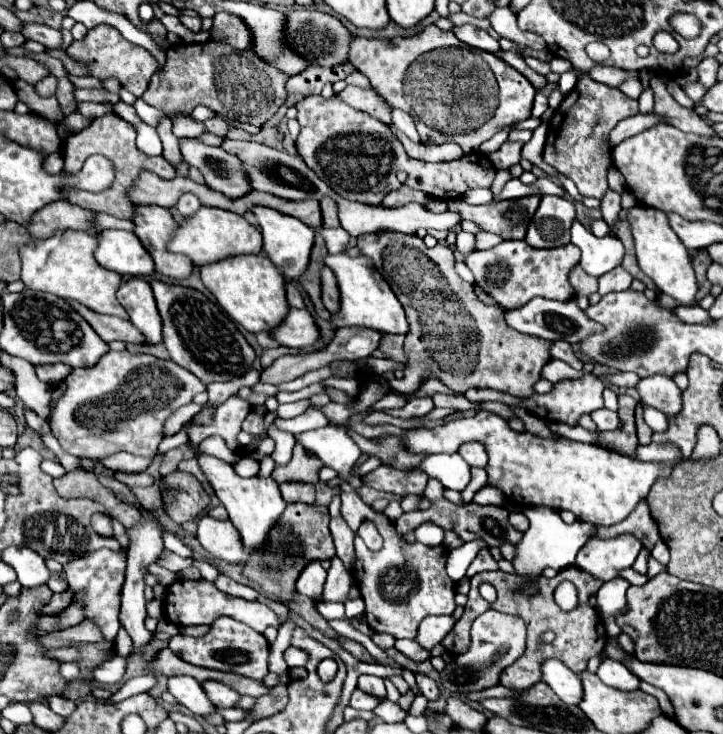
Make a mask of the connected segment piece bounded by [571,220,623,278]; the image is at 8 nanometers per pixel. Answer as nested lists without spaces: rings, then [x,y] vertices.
[[[579,220],[571,226],[571,242],[581,248],[581,266],[591,276],[603,276],[623,260],[623,242],[617,236],[597,238]]]

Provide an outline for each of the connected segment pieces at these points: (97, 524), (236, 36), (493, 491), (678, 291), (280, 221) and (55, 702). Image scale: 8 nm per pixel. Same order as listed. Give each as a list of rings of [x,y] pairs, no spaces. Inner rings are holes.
[[[95,512],[95,516],[91,516],[91,526],[97,534],[101,536],[113,536],[113,526],[111,526],[111,518],[107,514]]]
[[[219,12],[213,16],[211,40],[227,42],[227,44],[233,44],[233,48],[243,48],[243,50],[251,46],[251,34],[247,32],[247,26],[243,24],[243,20],[227,12]]]
[[[487,484],[487,486],[483,486],[481,490],[475,492],[473,502],[475,502],[475,504],[493,504],[493,506],[503,506],[505,496],[503,496],[503,492],[499,492],[499,488]]]
[[[635,206],[635,208],[631,208],[627,220],[633,230],[639,268],[657,284],[657,288],[663,294],[669,294],[681,306],[691,306],[697,296],[695,270],[691,266],[687,248],[683,246],[679,236],[671,230],[665,212],[649,208],[649,206]]]
[[[253,208],[259,226],[261,226],[261,234],[263,234],[263,250],[267,254],[267,258],[277,266],[277,270],[289,278],[289,280],[299,280],[299,276],[307,270],[309,264],[309,256],[311,256],[311,248],[313,248],[313,240],[315,240],[315,232],[303,224],[301,220],[281,214],[273,208]]]
[[[45,696],[43,698],[59,716],[63,716],[63,718],[67,718],[73,710],[75,710],[75,702],[73,700],[67,700],[67,698],[63,698],[63,696]]]

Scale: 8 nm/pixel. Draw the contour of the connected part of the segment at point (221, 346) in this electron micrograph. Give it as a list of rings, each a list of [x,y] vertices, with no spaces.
[[[153,280],[151,288],[163,318],[163,344],[173,362],[193,372],[203,384],[227,382],[243,376],[251,368],[253,360],[257,358],[255,350],[215,302],[211,302],[199,290],[163,284],[159,280]]]

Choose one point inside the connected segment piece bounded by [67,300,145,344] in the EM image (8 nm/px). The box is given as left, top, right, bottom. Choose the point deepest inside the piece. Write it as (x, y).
(110, 328)

